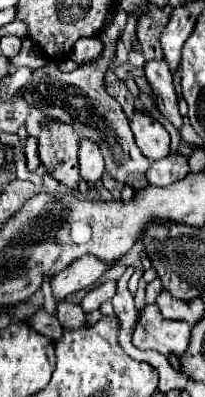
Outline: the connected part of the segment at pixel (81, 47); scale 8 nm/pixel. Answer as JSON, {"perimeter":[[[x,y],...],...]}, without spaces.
{"perimeter":[[[82,37],[74,43],[70,51],[70,59],[78,63],[88,63],[96,59],[104,51],[104,43],[98,37]]]}

